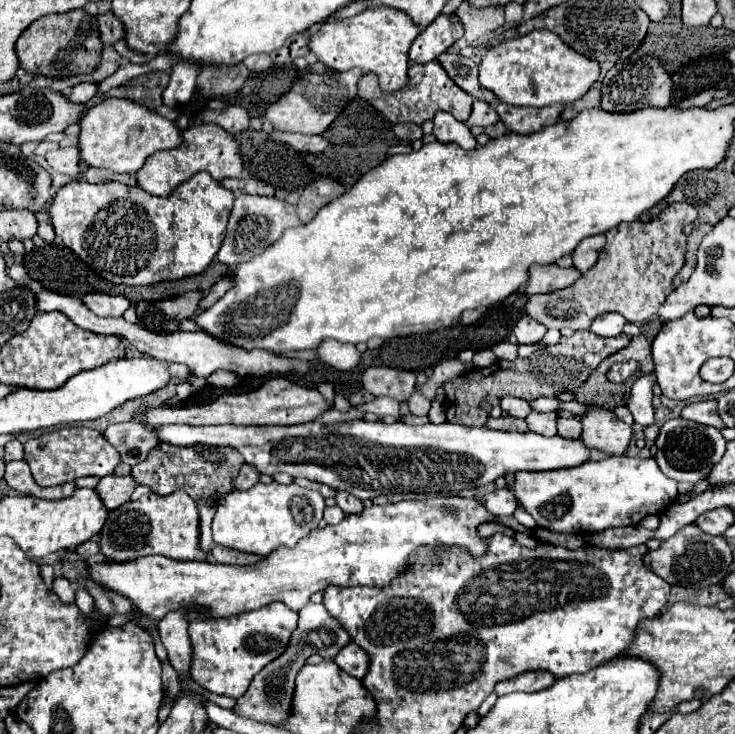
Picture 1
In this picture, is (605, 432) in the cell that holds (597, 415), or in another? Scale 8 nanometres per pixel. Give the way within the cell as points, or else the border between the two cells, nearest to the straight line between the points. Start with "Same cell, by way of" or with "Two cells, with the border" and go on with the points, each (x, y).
Same cell, by way of (604, 423)

